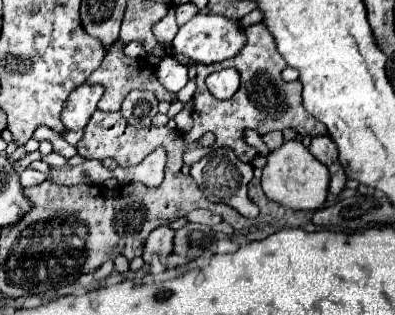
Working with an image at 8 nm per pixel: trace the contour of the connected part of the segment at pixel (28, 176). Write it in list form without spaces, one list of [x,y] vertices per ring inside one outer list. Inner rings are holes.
[[[31,169],[31,171],[21,171],[19,173],[19,177],[21,177],[21,185],[23,187],[33,187],[33,185],[39,185],[39,183],[43,183],[47,177],[45,177],[45,173],[39,173],[39,171],[35,171],[35,169]]]

